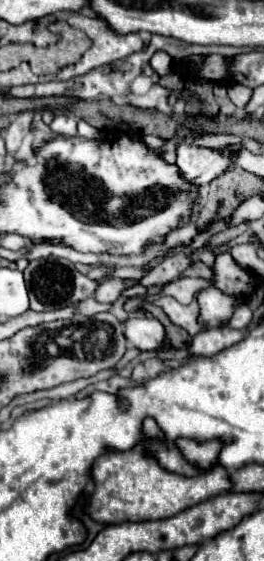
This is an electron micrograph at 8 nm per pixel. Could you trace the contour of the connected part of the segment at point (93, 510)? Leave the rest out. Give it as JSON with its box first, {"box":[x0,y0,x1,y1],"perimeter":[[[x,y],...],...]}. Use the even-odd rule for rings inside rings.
{"box":[89,439,231,523],"perimeter":[[[179,439],[177,441],[181,453],[187,461],[197,463],[201,469],[209,469],[197,477],[183,477],[177,473],[165,471],[155,459],[145,457],[145,445],[137,445],[129,451],[105,453],[93,465],[93,483],[95,493],[91,495],[89,515],[99,523],[125,523],[125,521],[149,521],[149,519],[167,519],[177,515],[179,511],[193,507],[213,495],[219,495],[231,487],[227,479],[227,471],[217,465],[217,455],[221,449],[219,441],[207,441],[199,445],[197,441]]]}

